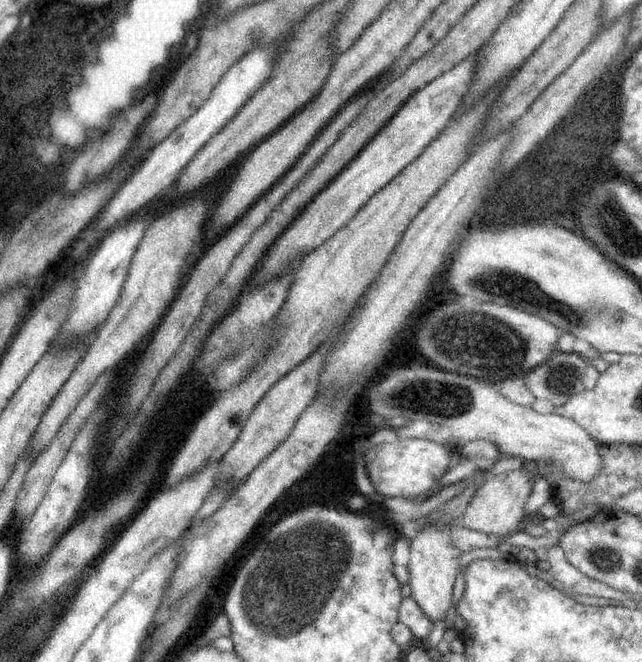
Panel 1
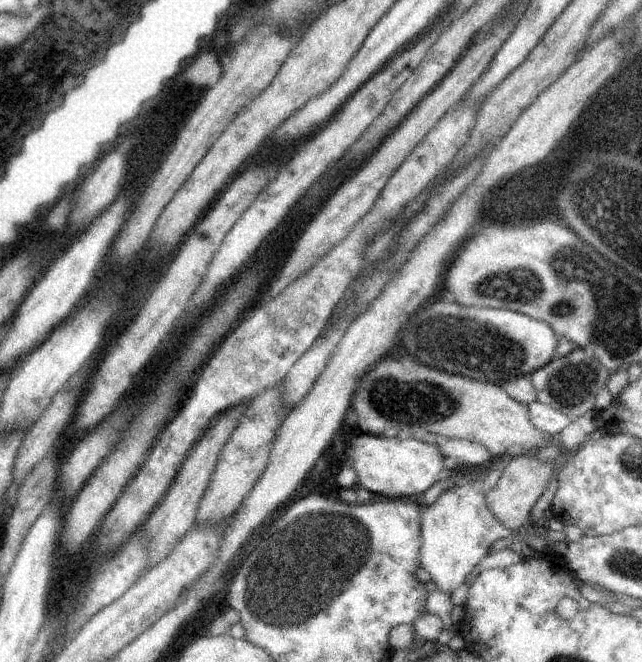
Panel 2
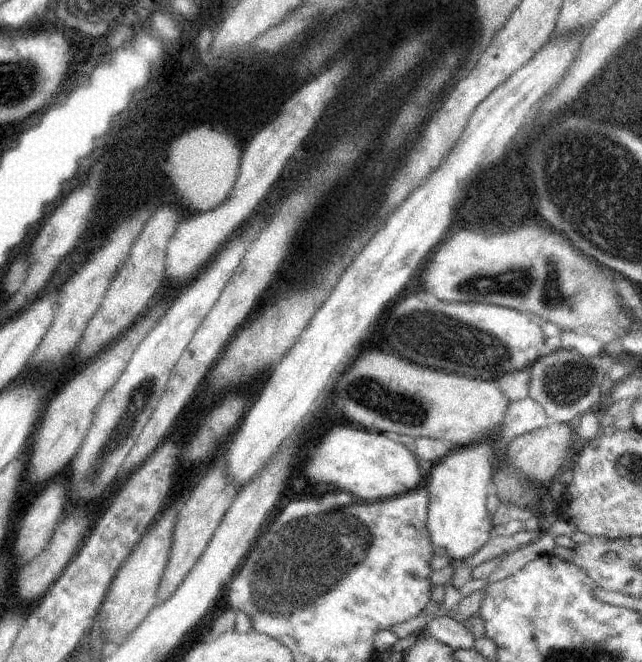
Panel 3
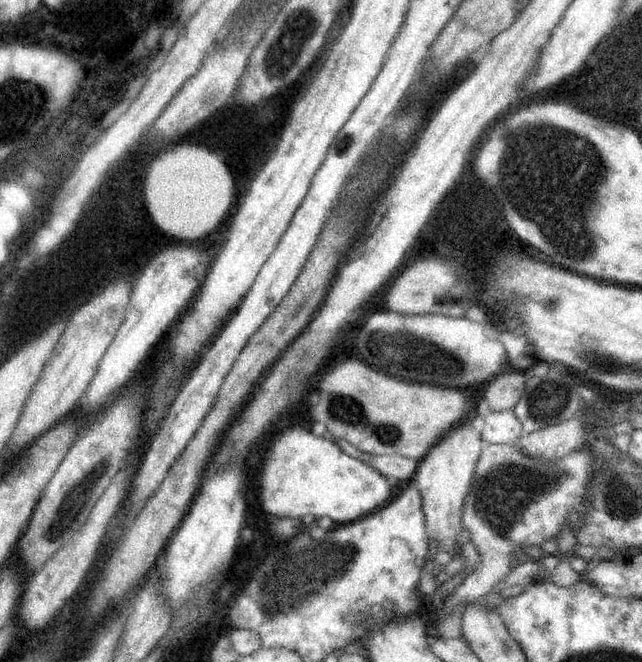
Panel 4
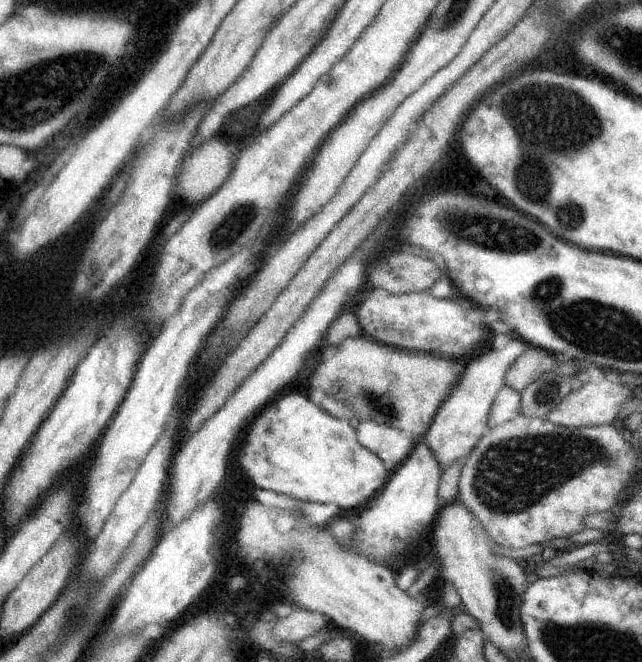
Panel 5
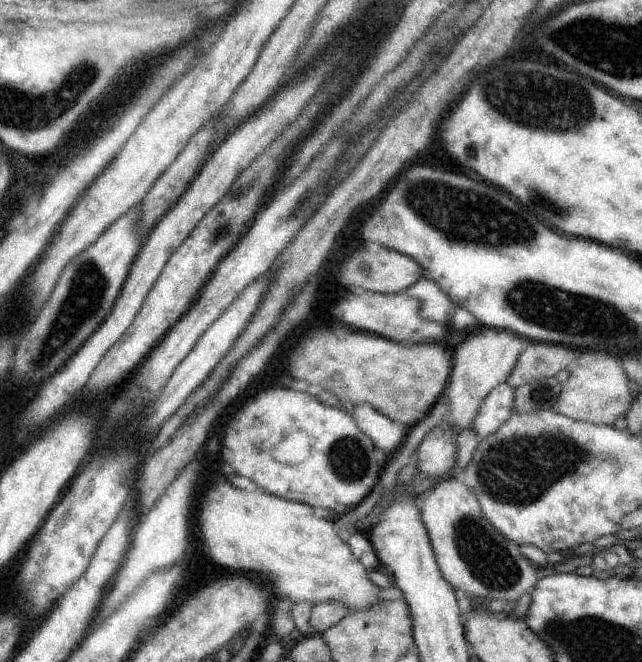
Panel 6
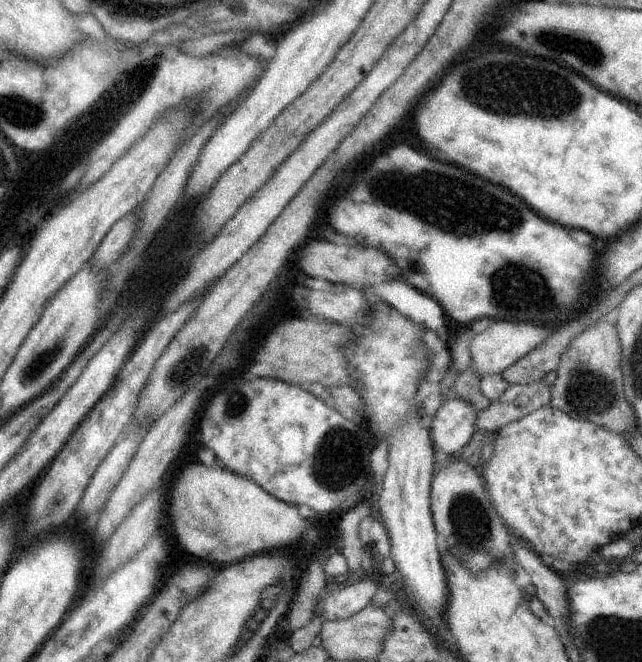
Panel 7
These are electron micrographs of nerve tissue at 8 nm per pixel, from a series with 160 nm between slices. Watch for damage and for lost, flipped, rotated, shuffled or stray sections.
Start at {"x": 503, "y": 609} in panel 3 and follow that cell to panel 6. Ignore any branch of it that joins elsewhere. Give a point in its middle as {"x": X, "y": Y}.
{"x": 634, "y": 645}

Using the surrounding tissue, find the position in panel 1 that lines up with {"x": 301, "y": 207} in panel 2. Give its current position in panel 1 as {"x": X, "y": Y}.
{"x": 280, "y": 211}

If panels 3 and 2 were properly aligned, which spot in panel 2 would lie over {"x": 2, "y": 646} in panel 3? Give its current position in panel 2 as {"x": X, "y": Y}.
{"x": 2, "y": 646}

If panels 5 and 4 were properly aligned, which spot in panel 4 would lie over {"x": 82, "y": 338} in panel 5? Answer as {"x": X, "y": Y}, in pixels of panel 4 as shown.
{"x": 70, "y": 363}

